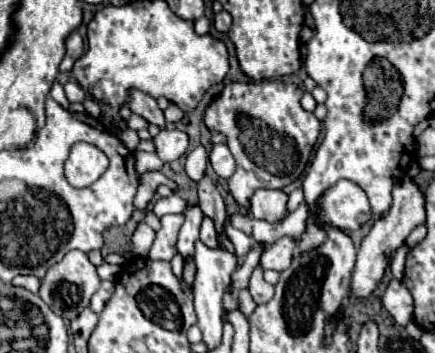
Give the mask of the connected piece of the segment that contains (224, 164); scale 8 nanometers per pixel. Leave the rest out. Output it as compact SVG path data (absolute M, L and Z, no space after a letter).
M225 143L213 145L213 149L209 153L209 161L211 161L213 171L223 179L229 179L235 173L235 159Z

